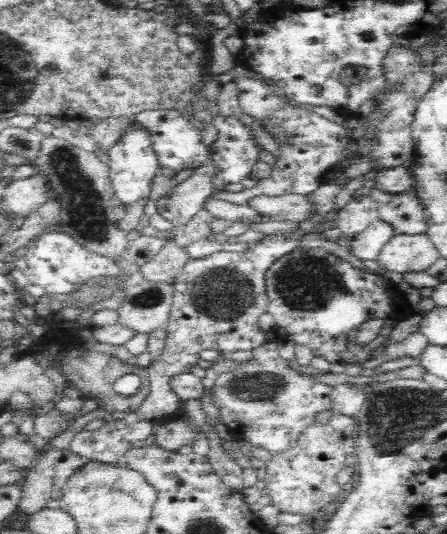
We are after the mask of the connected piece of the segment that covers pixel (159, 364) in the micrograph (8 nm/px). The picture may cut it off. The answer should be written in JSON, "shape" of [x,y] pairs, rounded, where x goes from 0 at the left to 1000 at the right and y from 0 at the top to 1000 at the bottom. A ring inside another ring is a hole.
{"shape":[[[810,290],[765,322],[765,330],[756,330],[756,337],[738,337],[734,331],[734,343],[725,341],[723,348],[689,367],[694,376],[707,380],[707,397],[689,412],[667,419],[655,434],[595,440],[573,457],[555,459],[544,472],[497,468],[461,481],[425,485],[387,524],[387,571],[374,603],[367,655],[329,687],[338,717],[336,740],[304,772],[282,773],[268,790],[237,785],[219,805],[174,809],[152,841],[204,863],[264,867],[291,839],[315,831],[336,816],[342,798],[358,787],[405,770],[409,755],[385,728],[385,712],[394,704],[430,697],[430,689],[447,678],[447,663],[456,655],[481,654],[490,661],[564,657],[600,642],[595,622],[577,609],[577,594],[597,584],[602,566],[593,515],[600,502],[617,487],[669,464],[680,438],[700,436],[711,416],[720,416],[725,404],[743,393],[754,363],[781,337],[828,318],[830,296]]]}

